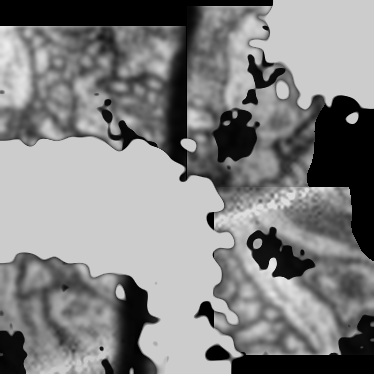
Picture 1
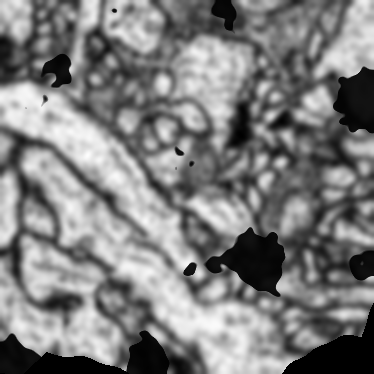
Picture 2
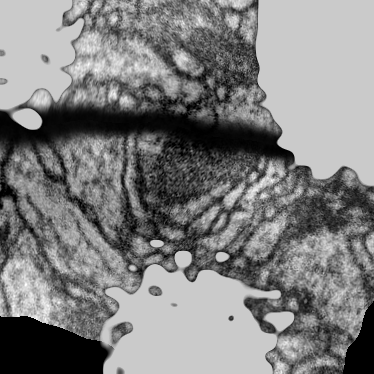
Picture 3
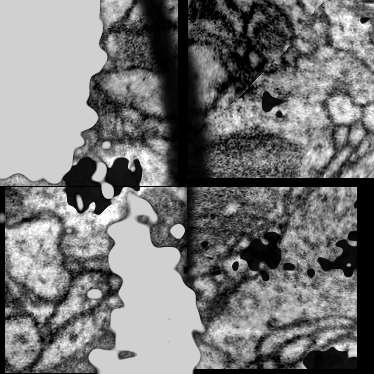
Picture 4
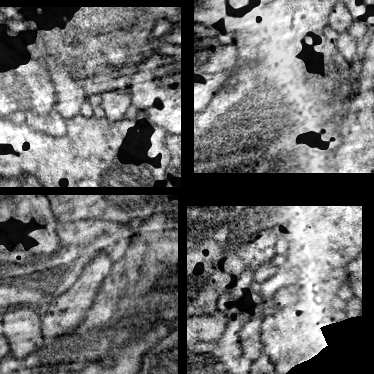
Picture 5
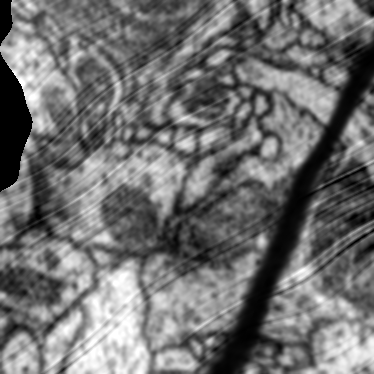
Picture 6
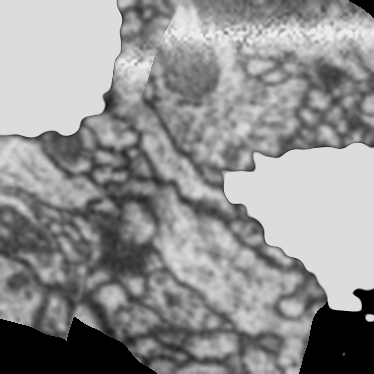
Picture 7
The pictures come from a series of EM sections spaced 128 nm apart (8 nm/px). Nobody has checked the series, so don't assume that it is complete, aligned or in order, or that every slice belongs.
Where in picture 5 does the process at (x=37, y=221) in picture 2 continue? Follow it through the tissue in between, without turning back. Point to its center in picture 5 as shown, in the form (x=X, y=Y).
(x=65, y=313)

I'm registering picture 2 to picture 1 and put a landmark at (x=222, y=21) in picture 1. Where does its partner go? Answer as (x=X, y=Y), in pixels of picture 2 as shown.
(x=296, y=35)

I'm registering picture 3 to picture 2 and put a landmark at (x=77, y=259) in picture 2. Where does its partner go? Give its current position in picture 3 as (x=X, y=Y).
(x=80, y=209)

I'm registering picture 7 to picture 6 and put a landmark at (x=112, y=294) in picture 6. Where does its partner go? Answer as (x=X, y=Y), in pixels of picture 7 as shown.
(x=203, y=265)

